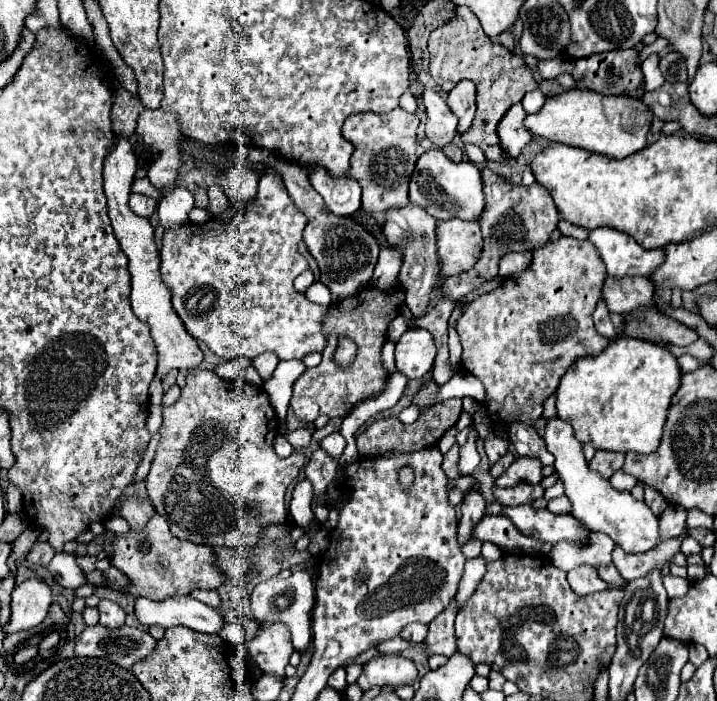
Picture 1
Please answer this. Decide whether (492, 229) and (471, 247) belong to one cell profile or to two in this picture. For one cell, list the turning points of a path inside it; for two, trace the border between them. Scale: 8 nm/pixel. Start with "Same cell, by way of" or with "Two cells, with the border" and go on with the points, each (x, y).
Two cells, with the border (462, 273), (467, 272), (468, 270), (470, 270), (470, 268), (473, 268), (473, 265), (478, 261), (478, 256), (481, 254), (482, 231), (478, 221)

